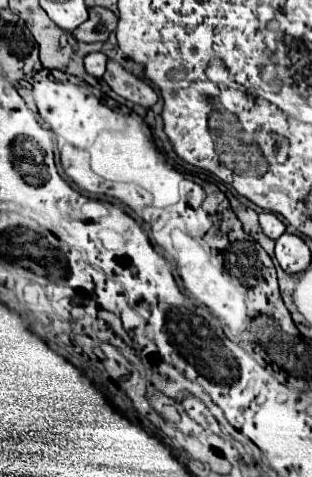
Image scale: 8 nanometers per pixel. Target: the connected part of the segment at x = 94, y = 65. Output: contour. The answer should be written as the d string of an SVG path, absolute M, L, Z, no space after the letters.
M89 53L85 57L85 69L89 75L93 77L103 77L105 69L107 69L107 55L105 53Z

